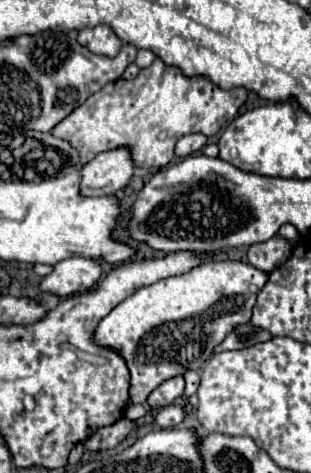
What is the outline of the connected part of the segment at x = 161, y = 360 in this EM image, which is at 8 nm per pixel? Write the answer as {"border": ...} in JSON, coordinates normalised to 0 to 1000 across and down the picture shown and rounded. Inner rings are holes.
{"border":[[[678,550],[601,579],[524,588],[447,609],[447,617],[370,647],[318,681],[305,723],[370,736],[408,761],[421,786],[421,854],[460,854],[511,812],[556,795],[595,791],[601,782],[640,786],[723,710],[807,677],[826,617],[852,596],[859,579],[801,558]]]}

